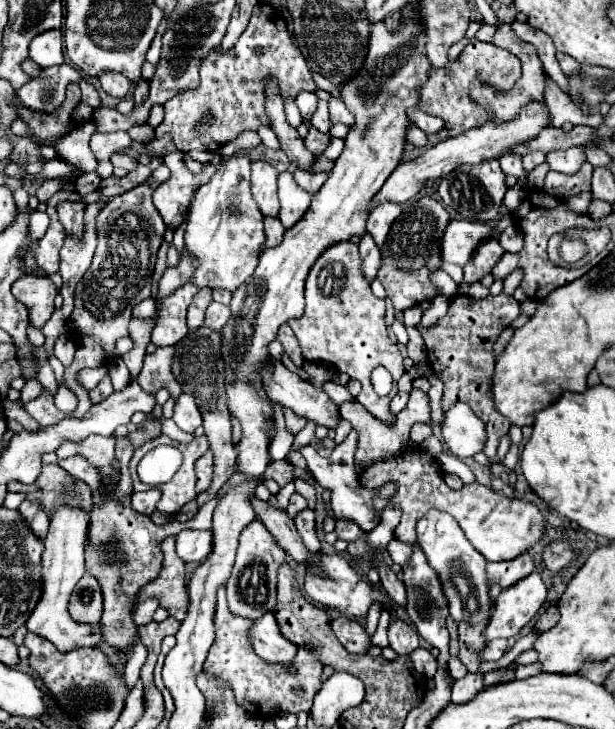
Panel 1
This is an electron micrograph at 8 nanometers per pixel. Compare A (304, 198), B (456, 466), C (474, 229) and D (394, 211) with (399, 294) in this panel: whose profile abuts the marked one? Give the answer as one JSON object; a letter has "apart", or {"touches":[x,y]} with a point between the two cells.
{"A":"apart","B":"apart","C":{"touches":[441,240]},"D":{"touches":[392,226]}}

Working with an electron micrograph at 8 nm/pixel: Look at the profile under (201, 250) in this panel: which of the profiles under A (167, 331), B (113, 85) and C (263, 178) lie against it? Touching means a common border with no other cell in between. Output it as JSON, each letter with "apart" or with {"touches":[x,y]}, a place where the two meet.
{"A":{"touches":[193,284]},"B":"apart","C":{"touches":[251,191]}}

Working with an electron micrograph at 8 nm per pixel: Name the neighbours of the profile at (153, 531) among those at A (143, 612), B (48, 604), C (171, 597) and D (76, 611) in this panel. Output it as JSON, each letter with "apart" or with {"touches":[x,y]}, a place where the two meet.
{"A":{"touches":[133,616]},"B":{"touches":[86,543]},"C":{"touches":[160,569]},"D":{"touches":[101,593]}}

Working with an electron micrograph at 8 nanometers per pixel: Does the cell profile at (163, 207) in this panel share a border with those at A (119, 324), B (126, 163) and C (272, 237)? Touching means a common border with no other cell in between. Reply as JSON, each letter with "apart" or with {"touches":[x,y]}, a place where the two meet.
{"A":{"touches":[156,207]},"B":"apart","C":"apart"}

